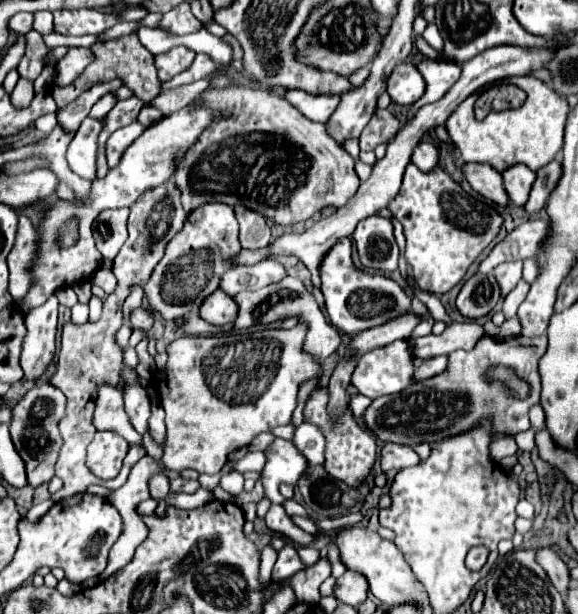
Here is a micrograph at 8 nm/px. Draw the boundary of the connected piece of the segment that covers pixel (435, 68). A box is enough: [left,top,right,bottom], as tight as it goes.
[408,58,460,120]

